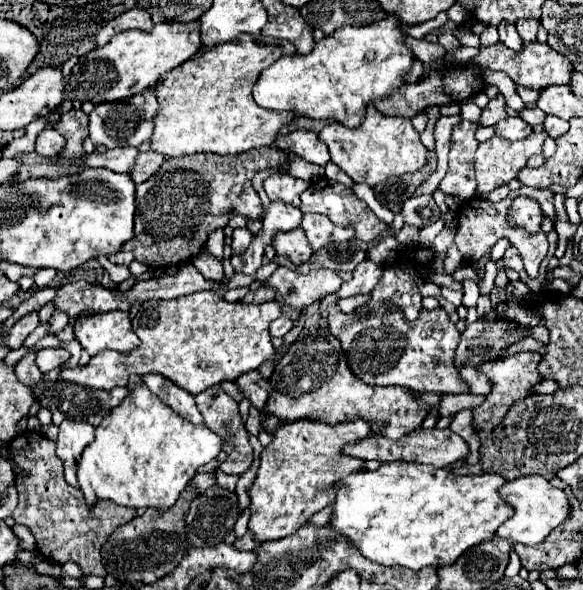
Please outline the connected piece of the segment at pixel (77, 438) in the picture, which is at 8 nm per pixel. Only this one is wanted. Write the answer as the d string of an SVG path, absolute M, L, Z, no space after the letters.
M62 421L62 425L58 427L58 449L56 455L60 457L62 465L64 465L64 475L68 479L68 483L78 485L76 483L76 463L84 451L84 447L88 443L92 443L94 439L94 427L90 423L84 421Z

